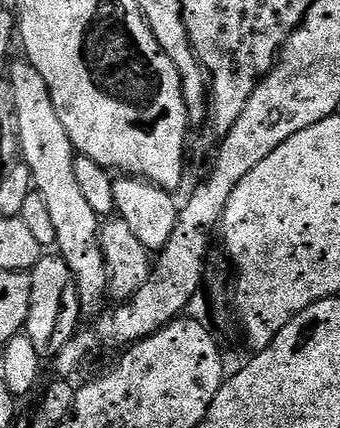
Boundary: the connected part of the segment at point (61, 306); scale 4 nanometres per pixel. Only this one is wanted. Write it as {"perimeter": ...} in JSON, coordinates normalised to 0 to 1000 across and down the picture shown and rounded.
{"perimeter":[[[174,593],[121,596],[91,640],[100,671],[88,685],[88,743],[76,752],[71,776],[88,799],[100,799],[100,818],[112,818],[121,843],[153,846],[182,818],[182,808],[194,808],[194,799],[206,799],[206,790],[218,790],[238,764],[241,722],[229,668],[206,621],[194,621]]]}

